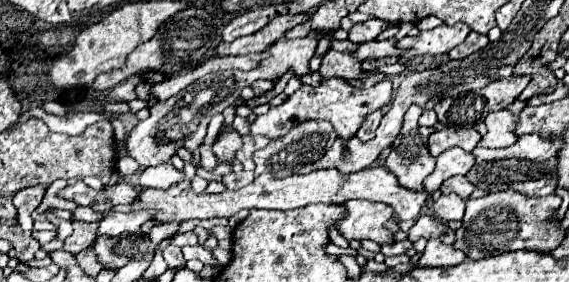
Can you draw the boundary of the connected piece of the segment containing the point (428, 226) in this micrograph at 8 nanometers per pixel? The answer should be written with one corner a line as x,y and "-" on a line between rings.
418,216
416,224
408,230
408,240
416,242
418,238
438,238
444,244
452,244
454,242
454,232
448,228
446,222
434,218
434,216

